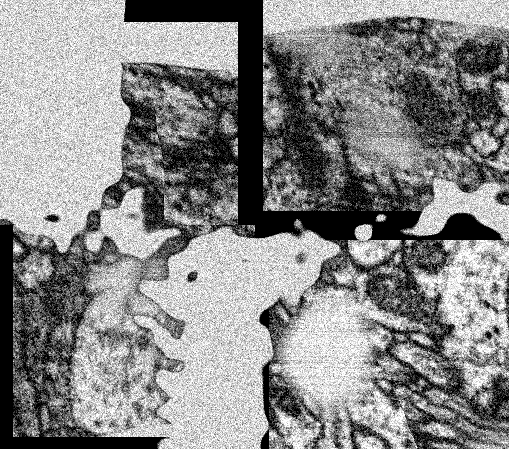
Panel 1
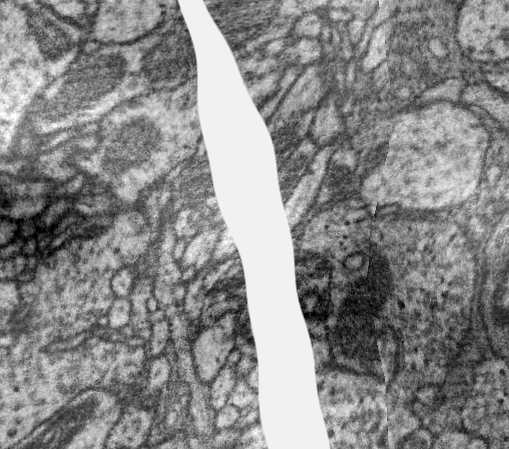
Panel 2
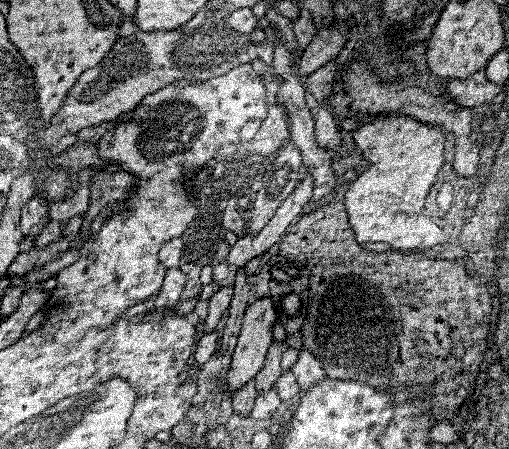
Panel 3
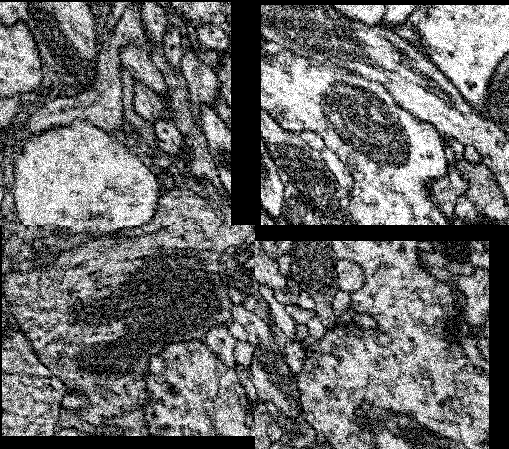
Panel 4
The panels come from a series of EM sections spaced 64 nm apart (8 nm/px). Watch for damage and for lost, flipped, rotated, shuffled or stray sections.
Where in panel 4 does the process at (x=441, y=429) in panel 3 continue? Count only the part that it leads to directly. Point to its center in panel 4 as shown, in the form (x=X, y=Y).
(x=71, y=401)

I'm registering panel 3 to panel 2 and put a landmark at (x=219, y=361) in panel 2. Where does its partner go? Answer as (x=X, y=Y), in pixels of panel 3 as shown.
(x=263, y=341)

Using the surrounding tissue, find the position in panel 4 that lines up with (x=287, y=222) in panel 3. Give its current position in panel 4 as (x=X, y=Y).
(x=224, y=214)

